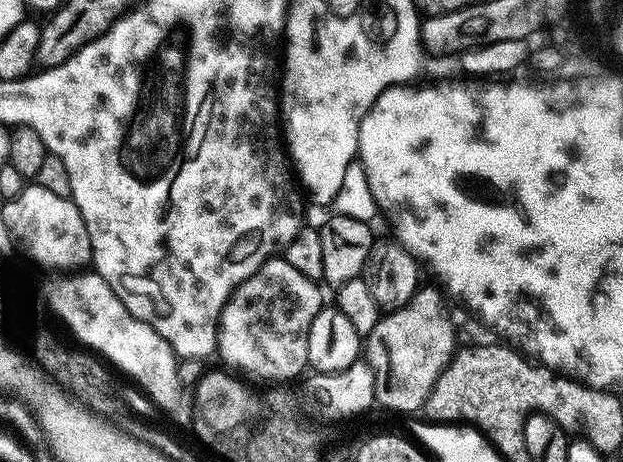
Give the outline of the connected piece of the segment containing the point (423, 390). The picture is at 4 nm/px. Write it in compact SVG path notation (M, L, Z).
M418 288L417 294L403 307L390 309L377 322L363 339L363 360L373 372L373 396L378 406L394 409L397 413L413 413L422 408L433 384L437 382L449 358L455 352L453 345L453 321L441 302L442 294L433 289Z

